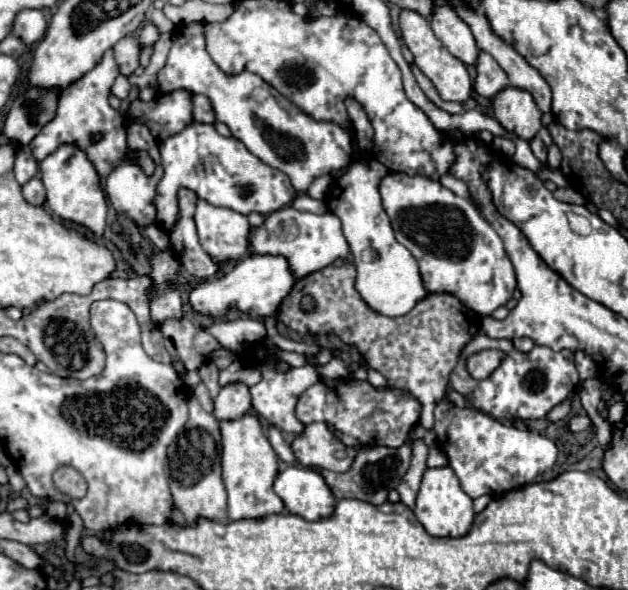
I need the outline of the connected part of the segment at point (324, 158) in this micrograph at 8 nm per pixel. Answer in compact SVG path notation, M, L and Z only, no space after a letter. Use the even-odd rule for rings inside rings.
M194 21L176 29L172 35L168 61L158 71L158 85L160 93L190 89L192 93L210 97L216 119L226 123L232 135L238 137L246 149L250 149L250 153L254 153L266 165L282 169L298 193L304 193L316 177L340 171L352 159L352 125L340 127L330 121L316 121L298 109L288 97L280 95L272 85L264 83L256 73L242 71L236 75L226 75L206 51L202 21Z

